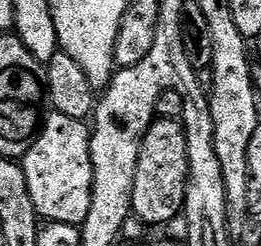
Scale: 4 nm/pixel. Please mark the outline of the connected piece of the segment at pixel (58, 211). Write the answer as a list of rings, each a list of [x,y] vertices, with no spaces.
[[[54,111],[47,113],[38,142],[34,142],[34,146],[30,146],[30,150],[22,158],[26,186],[30,186],[30,198],[36,207],[37,216],[54,224],[83,225],[86,214],[90,214],[92,201],[91,141],[90,128],[85,121],[66,118],[66,114],[58,114]]]

